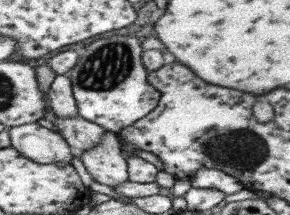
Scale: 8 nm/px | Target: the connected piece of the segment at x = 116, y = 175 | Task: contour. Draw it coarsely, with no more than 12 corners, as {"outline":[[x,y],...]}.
{"outline":[[116,132],[79,152],[93,179],[112,188],[130,180]]}

